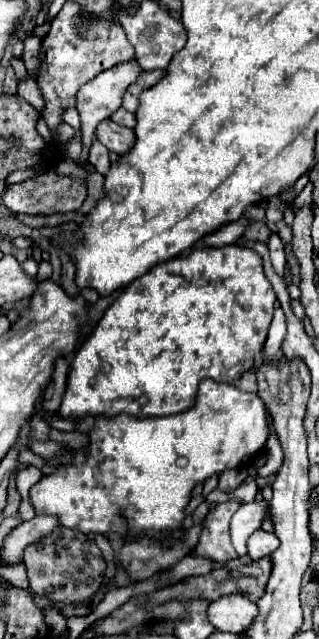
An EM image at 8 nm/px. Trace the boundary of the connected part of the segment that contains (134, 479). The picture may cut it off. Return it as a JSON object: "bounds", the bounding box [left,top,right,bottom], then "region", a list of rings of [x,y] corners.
{"bounds":[30,380,270,538],"region":[[[204,380],[200,384],[196,404],[188,412],[164,418],[130,418],[126,414],[116,418],[98,416],[90,434],[90,450],[82,456],[76,450],[74,464],[44,476],[30,488],[30,500],[36,514],[56,514],[60,524],[84,534],[118,532],[122,536],[138,536],[144,532],[152,538],[162,538],[162,530],[176,530],[182,526],[184,508],[190,500],[192,488],[204,484],[206,478],[228,468],[238,468],[254,460],[266,446],[270,436],[270,412],[258,394],[244,392],[236,384],[218,384]]]}

